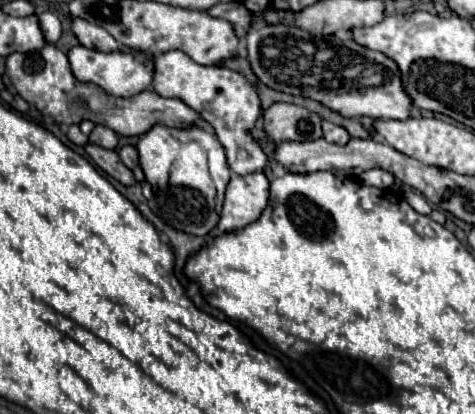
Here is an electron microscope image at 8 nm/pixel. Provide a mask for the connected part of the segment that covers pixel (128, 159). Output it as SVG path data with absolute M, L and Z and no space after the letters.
M124 146L120 150L120 160L124 162L124 166L134 170L138 166L138 152L136 152L136 148L134 146Z

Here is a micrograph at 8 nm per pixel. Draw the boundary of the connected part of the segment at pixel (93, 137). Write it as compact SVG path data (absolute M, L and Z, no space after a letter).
M96 126L90 134L90 142L92 144L100 144L102 148L108 148L108 150L114 150L116 144L118 144L118 134L106 126Z

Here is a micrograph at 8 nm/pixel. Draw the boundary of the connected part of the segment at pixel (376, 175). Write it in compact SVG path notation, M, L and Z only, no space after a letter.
M372 168L372 170L366 170L362 176L362 182L368 184L368 186L374 186L374 188L388 188L394 184L394 174L382 170L382 168Z

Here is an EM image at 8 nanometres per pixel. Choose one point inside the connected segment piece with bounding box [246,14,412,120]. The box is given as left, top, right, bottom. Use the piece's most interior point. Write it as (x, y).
(350, 79)

